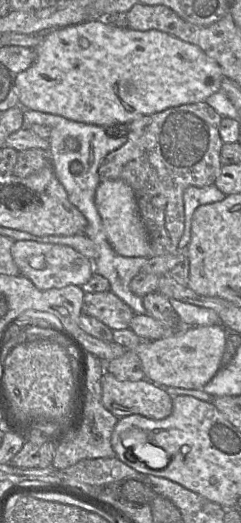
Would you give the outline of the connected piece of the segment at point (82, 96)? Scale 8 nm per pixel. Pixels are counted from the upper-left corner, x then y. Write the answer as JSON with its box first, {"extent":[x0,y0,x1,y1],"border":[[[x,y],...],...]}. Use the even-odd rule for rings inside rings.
{"extent":[16,19,224,126],"border":[[[89,19],[50,31],[35,51],[35,62],[16,76],[19,105],[98,126],[131,123],[142,116],[168,108],[205,102],[220,89],[224,78],[218,63],[195,45],[158,30],[119,28],[103,19]]]}

